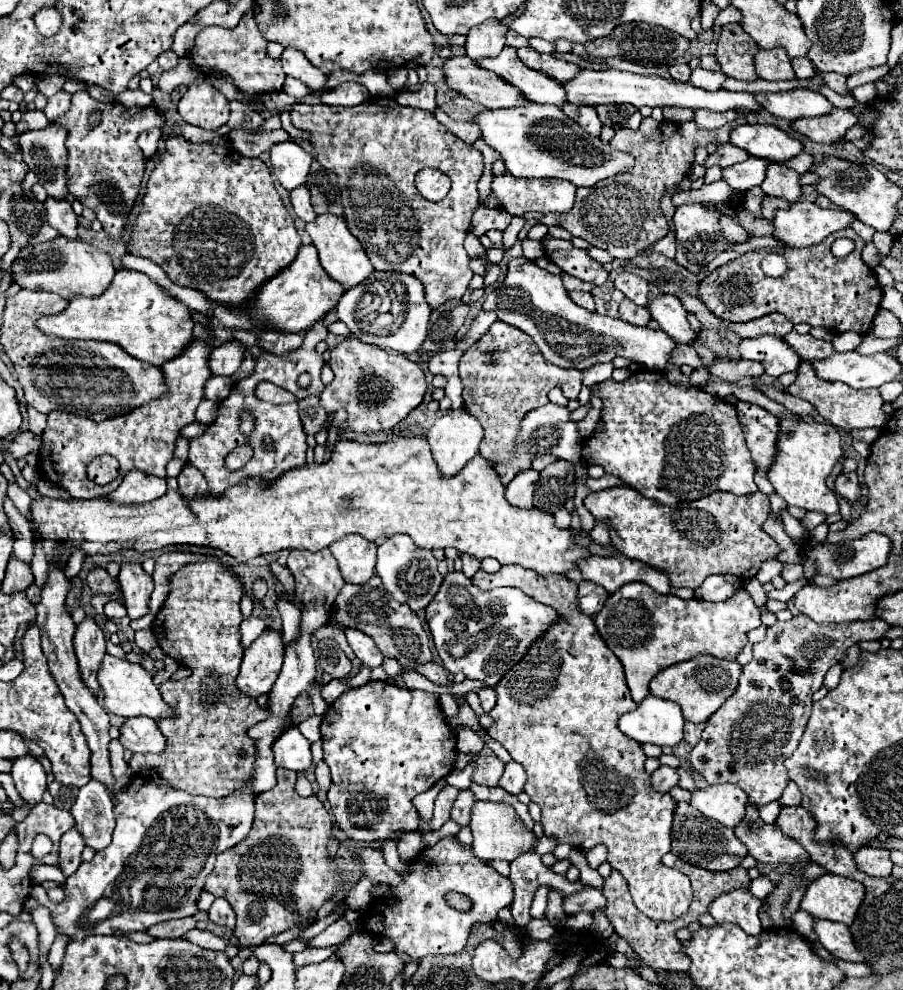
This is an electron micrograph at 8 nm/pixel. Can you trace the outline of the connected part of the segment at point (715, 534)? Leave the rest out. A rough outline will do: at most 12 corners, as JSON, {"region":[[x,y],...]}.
{"region":[[630,486],[590,492],[620,554],[676,588],[746,582],[780,552],[768,496],[714,492],[688,516]]}

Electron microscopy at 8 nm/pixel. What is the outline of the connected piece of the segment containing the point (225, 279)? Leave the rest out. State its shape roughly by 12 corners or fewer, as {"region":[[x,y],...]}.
{"region":[[172,134],[130,252],[226,306],[296,258],[260,158]]}

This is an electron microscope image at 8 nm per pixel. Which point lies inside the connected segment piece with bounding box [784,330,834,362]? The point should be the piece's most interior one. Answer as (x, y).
(810, 348)

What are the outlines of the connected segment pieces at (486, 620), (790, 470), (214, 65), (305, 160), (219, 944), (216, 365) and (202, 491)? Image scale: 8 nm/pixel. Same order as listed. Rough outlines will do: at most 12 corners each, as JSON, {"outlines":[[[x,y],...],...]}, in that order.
{"outlines":[[[448,572],[426,620],[448,672],[496,686],[558,614]],[[780,420],[768,478],[788,506],[836,514],[832,424]],[[252,12],[238,26],[206,26],[190,58],[248,94],[282,90]],[[298,144],[272,146],[278,182],[294,190],[306,182],[312,156]],[[190,930],[184,938],[190,942],[210,948],[224,950],[228,942],[238,946],[238,940],[218,938],[212,932]],[[238,340],[210,354],[212,374],[232,376],[246,348]],[[192,464],[178,474],[178,492],[188,500],[210,494]]]}

